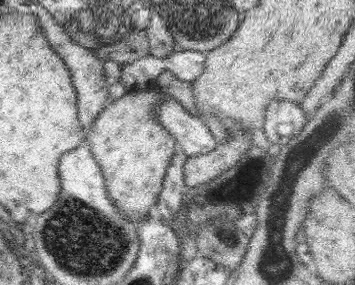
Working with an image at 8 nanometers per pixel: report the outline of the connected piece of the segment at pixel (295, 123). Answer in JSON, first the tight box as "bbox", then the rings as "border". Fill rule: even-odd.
{"bbox":[263,100,308,144],"border":[[[273,100],[265,108],[263,132],[271,143],[286,144],[308,124],[306,112],[293,102]]]}

